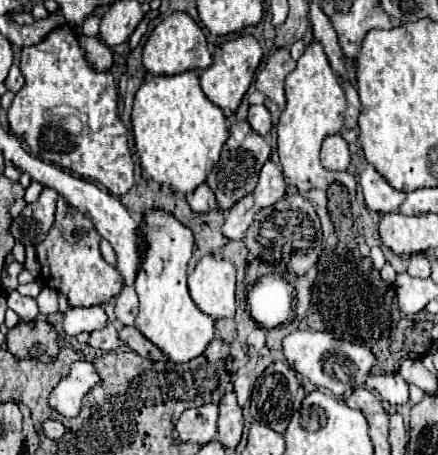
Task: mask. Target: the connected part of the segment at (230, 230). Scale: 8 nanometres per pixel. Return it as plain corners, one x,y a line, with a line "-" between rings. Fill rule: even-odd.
248,194
228,210
222,232
228,240
244,240
244,234
252,222
254,222
254,196

